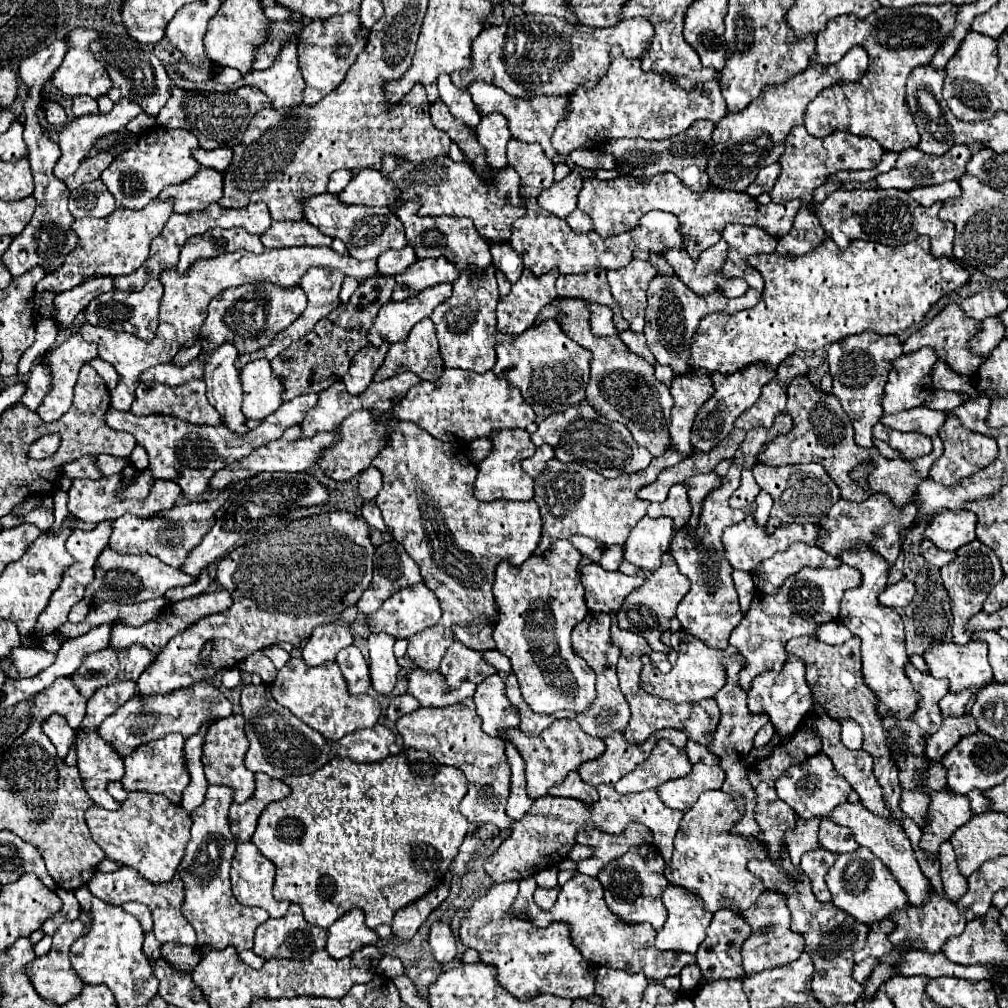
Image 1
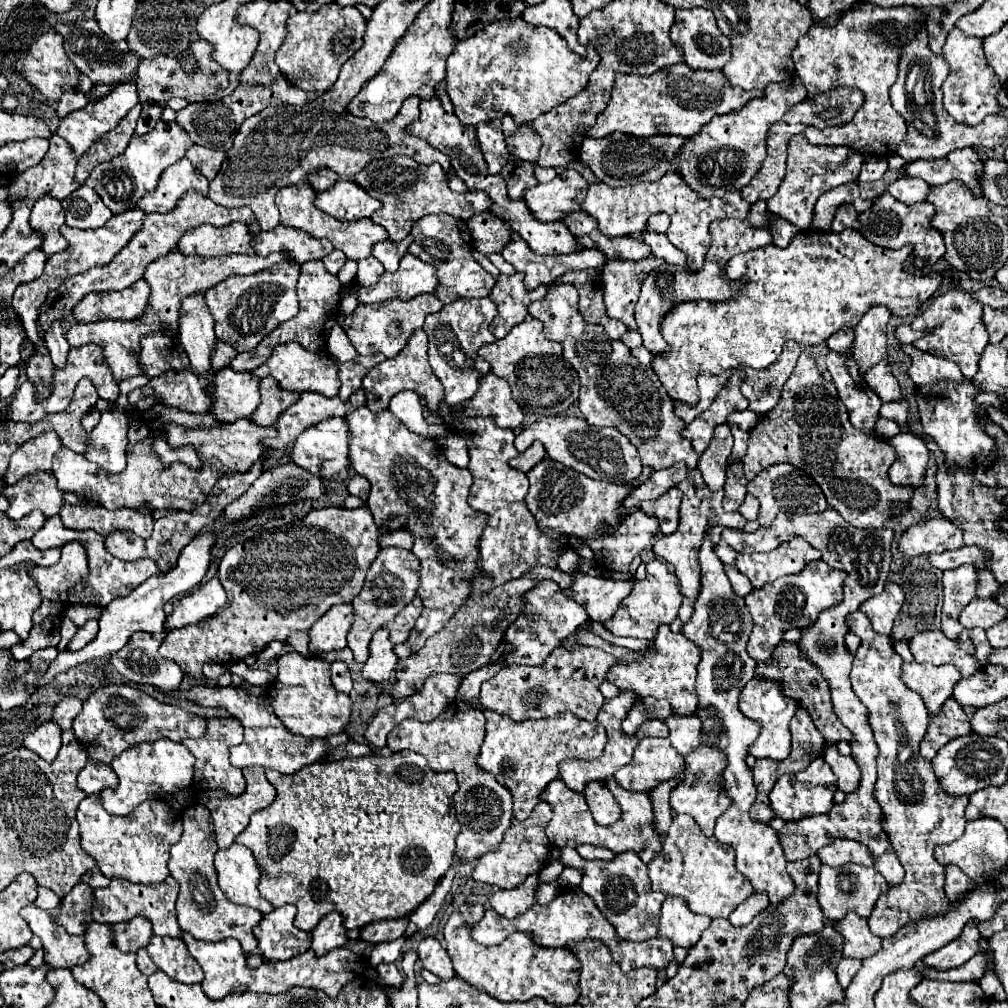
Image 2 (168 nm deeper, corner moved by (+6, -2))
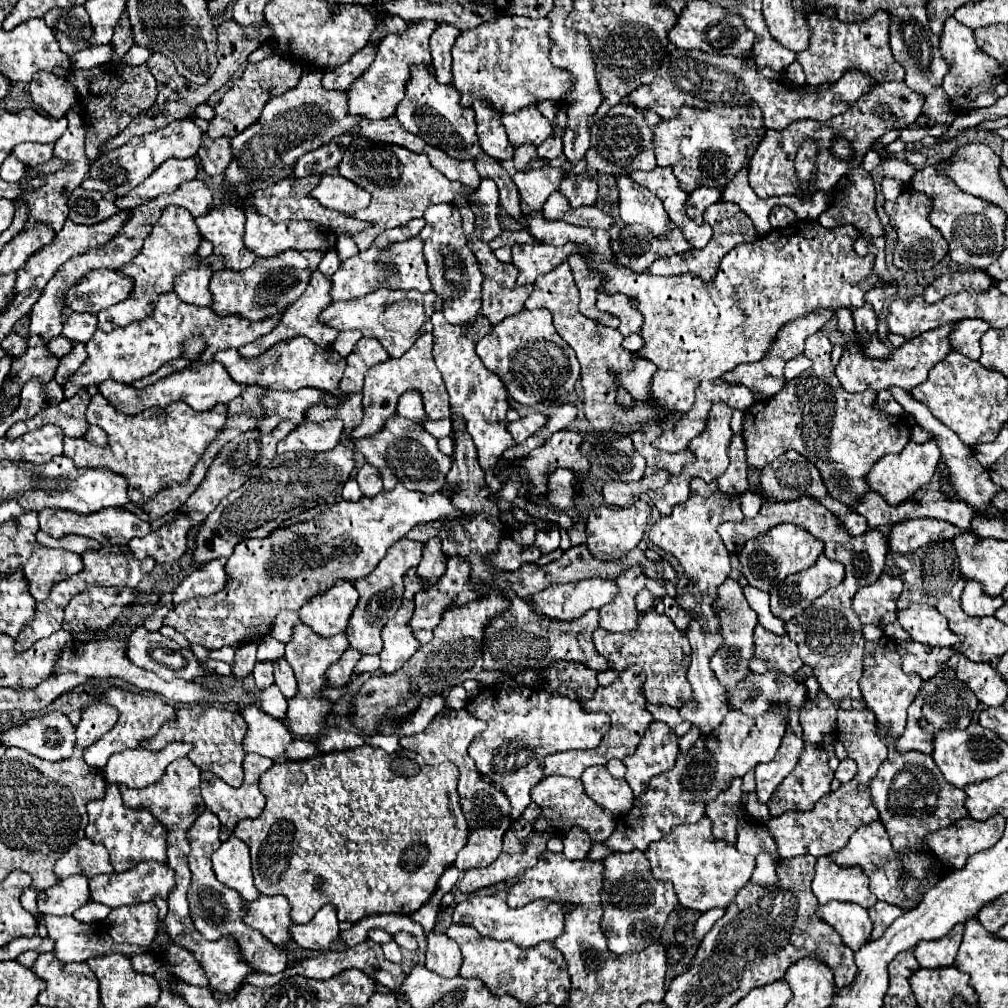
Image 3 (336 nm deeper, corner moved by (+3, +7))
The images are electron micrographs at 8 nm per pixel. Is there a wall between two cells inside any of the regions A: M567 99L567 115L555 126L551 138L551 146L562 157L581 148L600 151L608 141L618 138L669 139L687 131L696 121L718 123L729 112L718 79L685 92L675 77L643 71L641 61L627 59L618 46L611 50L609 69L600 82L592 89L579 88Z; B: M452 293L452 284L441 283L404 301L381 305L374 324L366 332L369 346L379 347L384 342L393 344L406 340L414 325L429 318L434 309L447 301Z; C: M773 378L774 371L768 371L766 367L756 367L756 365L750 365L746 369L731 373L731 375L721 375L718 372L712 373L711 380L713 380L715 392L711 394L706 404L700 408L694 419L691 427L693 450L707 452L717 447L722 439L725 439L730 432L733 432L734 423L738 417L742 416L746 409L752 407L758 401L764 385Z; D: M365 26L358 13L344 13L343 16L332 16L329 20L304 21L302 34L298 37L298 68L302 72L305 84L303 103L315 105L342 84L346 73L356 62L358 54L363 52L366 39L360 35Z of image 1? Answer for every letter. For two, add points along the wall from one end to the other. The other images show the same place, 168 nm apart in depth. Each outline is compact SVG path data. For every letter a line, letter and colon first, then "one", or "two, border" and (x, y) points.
A: one
B: one
C: one
D: one

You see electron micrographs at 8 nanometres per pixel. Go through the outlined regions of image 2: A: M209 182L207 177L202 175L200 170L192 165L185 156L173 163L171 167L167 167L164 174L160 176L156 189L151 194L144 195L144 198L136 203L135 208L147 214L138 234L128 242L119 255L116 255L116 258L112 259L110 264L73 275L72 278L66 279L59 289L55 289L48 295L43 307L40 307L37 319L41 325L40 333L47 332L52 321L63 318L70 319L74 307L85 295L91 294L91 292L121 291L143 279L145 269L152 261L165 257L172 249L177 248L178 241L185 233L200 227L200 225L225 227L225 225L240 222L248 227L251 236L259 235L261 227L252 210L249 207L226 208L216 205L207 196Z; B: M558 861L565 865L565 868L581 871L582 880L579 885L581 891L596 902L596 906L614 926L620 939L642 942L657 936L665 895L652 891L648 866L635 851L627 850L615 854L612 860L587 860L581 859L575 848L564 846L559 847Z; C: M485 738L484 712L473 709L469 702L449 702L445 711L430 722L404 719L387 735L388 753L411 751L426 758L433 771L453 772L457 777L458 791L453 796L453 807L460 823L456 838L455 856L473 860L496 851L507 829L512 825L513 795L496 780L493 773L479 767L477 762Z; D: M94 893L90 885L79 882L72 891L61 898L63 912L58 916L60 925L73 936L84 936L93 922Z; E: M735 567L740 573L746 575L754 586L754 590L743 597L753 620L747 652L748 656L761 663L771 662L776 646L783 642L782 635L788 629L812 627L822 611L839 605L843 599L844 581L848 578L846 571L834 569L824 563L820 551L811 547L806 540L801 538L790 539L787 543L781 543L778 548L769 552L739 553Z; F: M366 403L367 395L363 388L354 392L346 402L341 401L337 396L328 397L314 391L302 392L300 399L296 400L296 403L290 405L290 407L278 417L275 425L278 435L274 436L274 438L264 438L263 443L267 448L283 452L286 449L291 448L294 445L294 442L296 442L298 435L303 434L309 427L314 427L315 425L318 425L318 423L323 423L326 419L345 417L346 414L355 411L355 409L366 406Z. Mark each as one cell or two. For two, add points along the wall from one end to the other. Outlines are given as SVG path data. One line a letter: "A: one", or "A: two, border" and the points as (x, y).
A: two, border (206, 196), (197, 190), (189, 190), (174, 209), (147, 214)
B: one
C: one
D: one
E: two, border (820, 559), (811, 560), (798, 572), (780, 576), (754, 589)
F: one

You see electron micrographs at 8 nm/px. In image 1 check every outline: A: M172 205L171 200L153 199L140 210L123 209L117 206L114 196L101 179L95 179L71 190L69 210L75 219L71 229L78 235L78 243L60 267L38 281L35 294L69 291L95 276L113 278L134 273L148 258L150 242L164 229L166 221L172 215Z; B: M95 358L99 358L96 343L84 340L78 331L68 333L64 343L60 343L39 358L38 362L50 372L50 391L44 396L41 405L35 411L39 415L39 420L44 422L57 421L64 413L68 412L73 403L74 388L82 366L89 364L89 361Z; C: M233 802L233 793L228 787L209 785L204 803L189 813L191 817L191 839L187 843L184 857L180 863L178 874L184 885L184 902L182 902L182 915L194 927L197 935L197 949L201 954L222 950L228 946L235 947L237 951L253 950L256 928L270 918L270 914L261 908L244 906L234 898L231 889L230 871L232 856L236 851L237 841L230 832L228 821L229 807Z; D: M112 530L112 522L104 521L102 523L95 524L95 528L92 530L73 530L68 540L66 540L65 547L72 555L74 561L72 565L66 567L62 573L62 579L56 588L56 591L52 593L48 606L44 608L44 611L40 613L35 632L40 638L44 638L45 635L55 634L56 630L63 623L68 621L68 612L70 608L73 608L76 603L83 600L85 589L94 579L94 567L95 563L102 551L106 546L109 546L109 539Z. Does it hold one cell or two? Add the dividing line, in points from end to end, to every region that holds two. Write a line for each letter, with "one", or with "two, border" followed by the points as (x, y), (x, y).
A: two, border (117, 206), (105, 217), (84, 216), (75, 220)
B: one
C: one
D: one

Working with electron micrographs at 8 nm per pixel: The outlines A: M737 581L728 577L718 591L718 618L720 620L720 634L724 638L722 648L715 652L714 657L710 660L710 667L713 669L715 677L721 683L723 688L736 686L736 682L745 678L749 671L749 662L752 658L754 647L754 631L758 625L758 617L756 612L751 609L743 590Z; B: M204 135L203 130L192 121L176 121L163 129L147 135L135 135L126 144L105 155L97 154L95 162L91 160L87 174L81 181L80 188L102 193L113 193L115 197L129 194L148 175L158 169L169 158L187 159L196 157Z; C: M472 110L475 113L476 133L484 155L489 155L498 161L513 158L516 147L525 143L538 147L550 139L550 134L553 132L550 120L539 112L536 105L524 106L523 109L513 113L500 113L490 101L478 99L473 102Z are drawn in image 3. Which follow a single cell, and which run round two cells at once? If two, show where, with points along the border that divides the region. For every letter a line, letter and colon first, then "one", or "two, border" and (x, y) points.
A: one
B: one
C: two, border (501, 113), (500, 121), (503, 129), (507, 138), (515, 147)

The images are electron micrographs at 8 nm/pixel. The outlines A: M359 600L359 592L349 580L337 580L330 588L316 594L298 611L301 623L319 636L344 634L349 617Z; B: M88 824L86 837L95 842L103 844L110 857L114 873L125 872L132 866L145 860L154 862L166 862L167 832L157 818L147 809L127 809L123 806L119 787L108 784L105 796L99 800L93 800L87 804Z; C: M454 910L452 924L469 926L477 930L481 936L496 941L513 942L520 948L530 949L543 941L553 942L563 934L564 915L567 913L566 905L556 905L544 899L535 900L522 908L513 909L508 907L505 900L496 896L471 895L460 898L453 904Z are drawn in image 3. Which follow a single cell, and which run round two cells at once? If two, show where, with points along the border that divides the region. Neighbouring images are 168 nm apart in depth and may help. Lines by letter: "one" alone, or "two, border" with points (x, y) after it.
A: one
B: one
C: one

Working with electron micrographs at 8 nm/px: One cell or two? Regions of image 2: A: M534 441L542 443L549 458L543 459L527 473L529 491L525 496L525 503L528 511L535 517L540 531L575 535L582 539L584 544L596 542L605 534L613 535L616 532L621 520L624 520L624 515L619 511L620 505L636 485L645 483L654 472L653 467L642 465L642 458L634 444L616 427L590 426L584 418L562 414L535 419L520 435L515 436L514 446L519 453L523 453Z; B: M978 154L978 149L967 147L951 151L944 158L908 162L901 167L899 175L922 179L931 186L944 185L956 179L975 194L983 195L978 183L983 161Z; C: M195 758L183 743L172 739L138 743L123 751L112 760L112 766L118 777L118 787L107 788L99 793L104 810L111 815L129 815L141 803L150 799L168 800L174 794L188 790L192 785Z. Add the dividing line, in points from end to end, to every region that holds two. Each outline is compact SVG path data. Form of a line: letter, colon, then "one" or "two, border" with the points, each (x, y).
A: two, border (549, 458), (597, 480), (614, 483), (632, 480), (643, 466)
B: one
C: one

